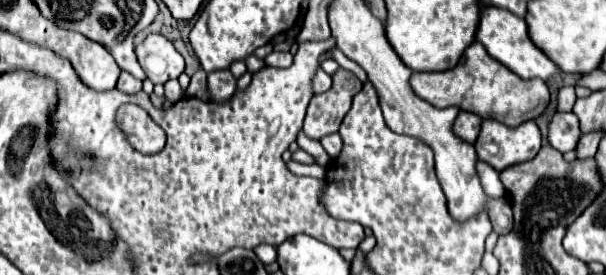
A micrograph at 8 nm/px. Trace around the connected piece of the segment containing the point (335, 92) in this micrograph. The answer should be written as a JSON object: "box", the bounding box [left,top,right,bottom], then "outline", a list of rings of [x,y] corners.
{"box":[304,69,362,141],"outline":[[[338,69],[336,75],[332,77],[332,81],[334,81],[334,85],[332,85],[330,91],[312,97],[312,101],[308,105],[306,119],[304,119],[304,133],[310,139],[316,139],[316,141],[322,139],[322,137],[326,137],[326,135],[330,135],[330,133],[336,133],[338,131],[344,115],[350,111],[350,105],[352,105],[354,95],[362,89],[362,81],[354,73],[350,73],[346,69]]]}

